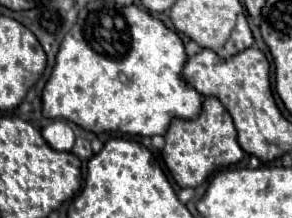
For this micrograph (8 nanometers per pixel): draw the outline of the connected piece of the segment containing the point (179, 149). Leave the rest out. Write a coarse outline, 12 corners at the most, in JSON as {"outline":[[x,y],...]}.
{"outline":[[223,104],[173,120],[163,162],[181,188],[237,164],[243,150]]}

